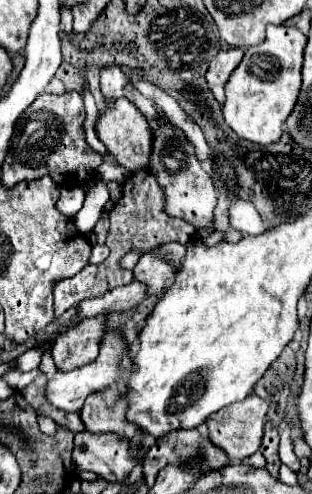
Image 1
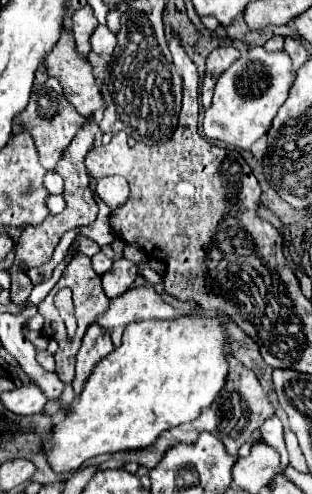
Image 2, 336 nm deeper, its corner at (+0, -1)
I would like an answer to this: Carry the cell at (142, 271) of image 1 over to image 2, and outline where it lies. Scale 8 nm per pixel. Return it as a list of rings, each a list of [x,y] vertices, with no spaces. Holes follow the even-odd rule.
[[[127,258],[115,260],[111,270],[107,270],[101,276],[103,292],[107,294],[107,298],[117,298],[119,294],[123,294],[125,290],[131,288],[135,278],[137,278],[137,266],[135,266],[135,262],[127,260]]]

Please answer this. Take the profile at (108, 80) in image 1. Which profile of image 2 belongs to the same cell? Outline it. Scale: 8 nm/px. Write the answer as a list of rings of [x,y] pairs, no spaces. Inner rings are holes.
[[[99,24],[97,28],[95,28],[95,32],[91,34],[91,48],[93,48],[93,52],[105,52],[105,54],[111,54],[113,52],[113,48],[115,48],[115,44],[117,44],[117,40],[115,40],[115,34],[107,28],[107,26],[103,26],[103,24]]]

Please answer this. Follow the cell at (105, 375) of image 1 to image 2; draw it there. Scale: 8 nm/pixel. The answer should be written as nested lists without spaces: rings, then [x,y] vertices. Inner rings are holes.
[[[17,386],[13,390],[7,390],[1,394],[3,406],[19,416],[31,416],[39,414],[47,402],[45,394],[37,386]]]

